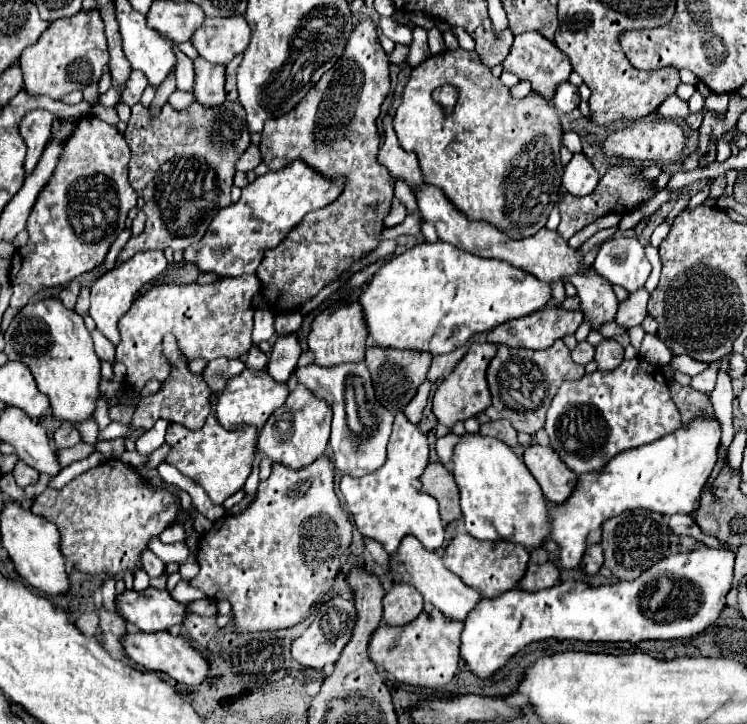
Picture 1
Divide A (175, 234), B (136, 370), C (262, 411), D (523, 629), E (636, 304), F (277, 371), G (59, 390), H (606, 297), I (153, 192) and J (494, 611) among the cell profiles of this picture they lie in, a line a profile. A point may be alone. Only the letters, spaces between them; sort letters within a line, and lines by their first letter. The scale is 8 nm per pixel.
A I
B
C
D J
E
F
G
H

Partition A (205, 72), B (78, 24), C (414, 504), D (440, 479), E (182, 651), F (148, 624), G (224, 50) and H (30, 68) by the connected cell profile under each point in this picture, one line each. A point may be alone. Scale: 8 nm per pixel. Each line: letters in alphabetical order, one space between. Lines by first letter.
A
B H
C
D
E
F
G

